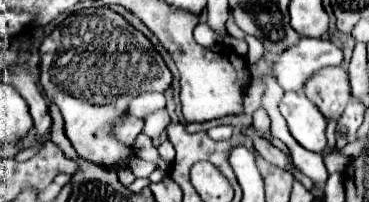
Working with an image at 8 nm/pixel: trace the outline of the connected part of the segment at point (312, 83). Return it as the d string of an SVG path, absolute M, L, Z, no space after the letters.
M344 67L320 69L304 83L306 97L320 109L326 119L338 119L350 99L350 83Z

